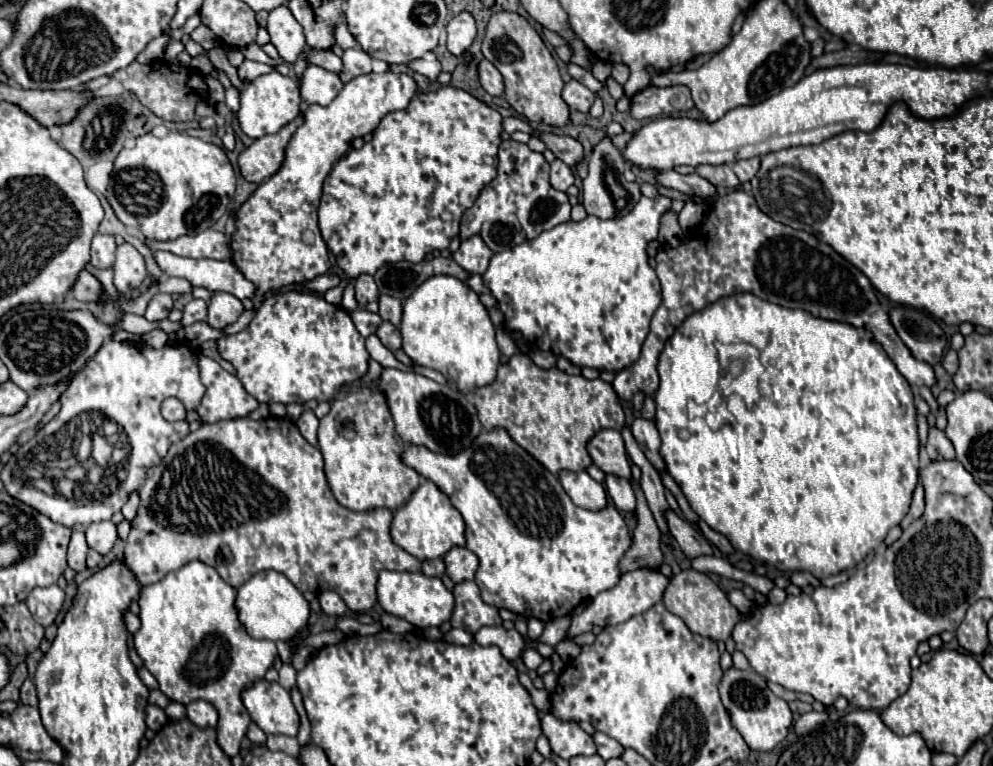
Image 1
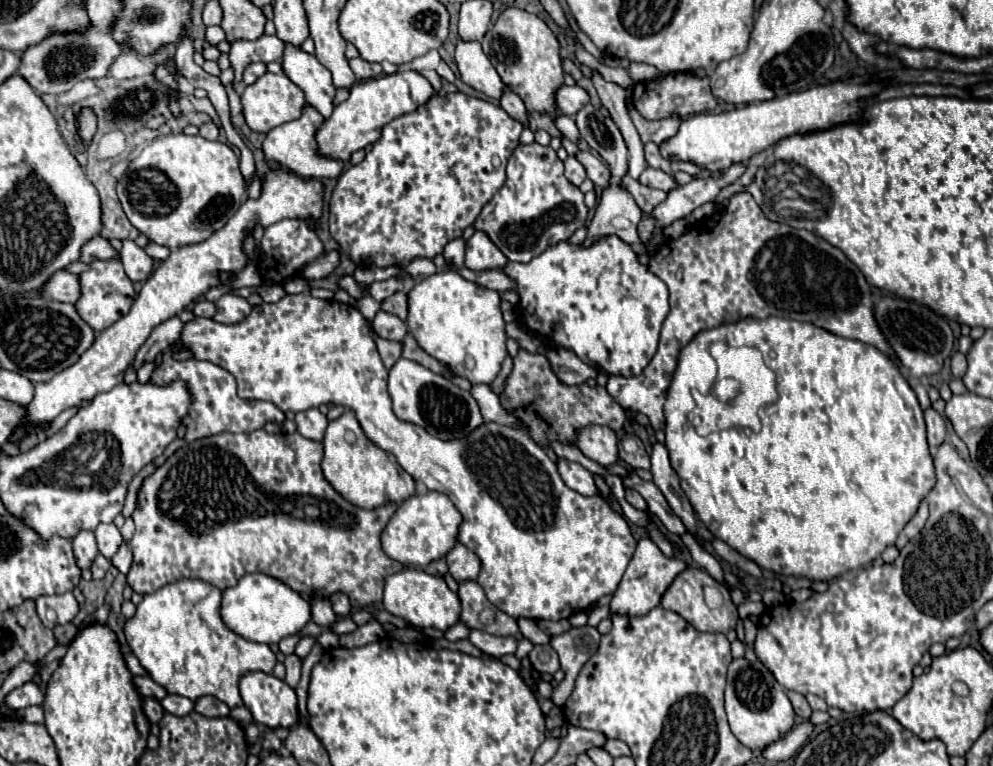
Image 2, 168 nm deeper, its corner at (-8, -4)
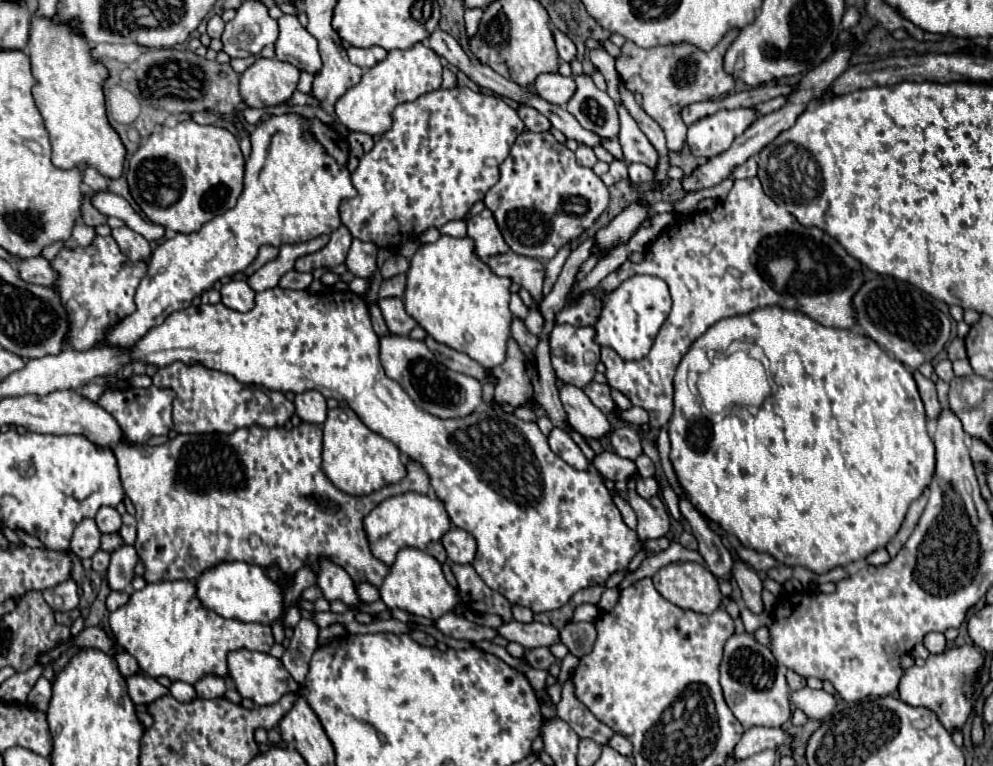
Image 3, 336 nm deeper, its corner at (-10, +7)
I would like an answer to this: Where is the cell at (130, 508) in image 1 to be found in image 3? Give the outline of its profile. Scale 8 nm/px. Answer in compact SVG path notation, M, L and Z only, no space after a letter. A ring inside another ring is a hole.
M129 513L123 515L123 525L121 525L119 533L127 545L135 543L135 517L133 515L129 515Z

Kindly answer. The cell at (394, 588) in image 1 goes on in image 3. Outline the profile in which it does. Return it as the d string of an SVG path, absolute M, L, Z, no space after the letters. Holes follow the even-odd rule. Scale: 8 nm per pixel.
M405 547L399 551L379 591L381 591L381 599L389 609L397 607L411 615L419 615L427 619L439 619L441 615L453 611L453 607L461 601L457 589L453 589L447 583L439 561L435 561L435 557L431 557L429 553L413 547Z

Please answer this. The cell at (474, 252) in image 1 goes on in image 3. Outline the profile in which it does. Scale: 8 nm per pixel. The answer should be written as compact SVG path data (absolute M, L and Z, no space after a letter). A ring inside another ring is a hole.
M483 209L479 215L467 219L467 235L475 241L475 251L481 259L509 251L489 209Z

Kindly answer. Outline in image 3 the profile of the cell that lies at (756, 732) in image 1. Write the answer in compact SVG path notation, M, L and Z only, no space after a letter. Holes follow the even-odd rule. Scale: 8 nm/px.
M735 633L727 639L719 665L719 683L723 687L725 703L745 729L755 725L781 727L791 719L789 685L785 681L785 671L787 669L777 663L771 649L757 643L751 633Z

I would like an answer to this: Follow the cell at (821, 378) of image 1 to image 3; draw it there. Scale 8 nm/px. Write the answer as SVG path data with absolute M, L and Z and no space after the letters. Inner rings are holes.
M763 307L755 309L747 315L735 315L717 321L713 327L709 327L691 347L691 351L683 356L681 365L677 367L675 375L675 411L669 421L669 439L671 439L671 463L675 469L675 475L679 483L685 487L689 501L697 511L701 511L707 519L719 523L725 533L735 535L745 547L755 549L759 553L767 553L775 557L783 565L799 565L805 567L817 575L829 573L835 567L845 567L853 561L865 559L869 553L883 549L899 531L905 513L909 505L921 497L923 489L929 485L933 471L935 471L935 447L931 437L927 435L925 427L925 409L923 401L919 397L917 385L913 381L913 375L905 369L905 365L897 359L891 359L875 341L863 337L859 331L853 329L833 329L833 327L823 327L821 323L813 321L811 317L799 313L799 311L787 311L781 307ZM733 341L753 341L759 345L767 359L771 361L771 377L769 380L766 369L763 365L749 357L743 351L733 351L726 355L727 347ZM708 350L716 351L716 357L712 361L707 356ZM695 373L695 382L688 382L689 375ZM697 374L697 375L696 375ZM829 377L833 377L833 383L827 383ZM771 383L777 385L777 393L772 394ZM770 399L769 408L771 413L758 413L764 403ZM701 408L707 410L709 416L719 416L719 420L713 422L709 416L704 416Z

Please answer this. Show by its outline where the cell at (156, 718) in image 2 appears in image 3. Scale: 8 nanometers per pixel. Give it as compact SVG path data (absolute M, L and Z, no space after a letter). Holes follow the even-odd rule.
M143 673L127 677L127 691L129 691L129 697L135 705L149 705L155 699L169 693L169 689L163 687L157 679L147 677Z

